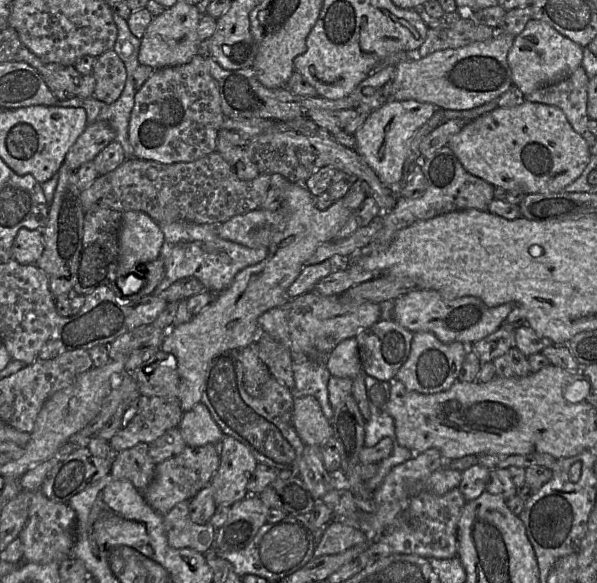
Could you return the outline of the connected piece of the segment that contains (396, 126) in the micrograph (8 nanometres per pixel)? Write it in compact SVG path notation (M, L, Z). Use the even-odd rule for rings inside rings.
M415 100L388 101L373 111L356 131L355 150L364 158L383 184L392 186L403 183L403 168L410 140L417 129L432 117L436 109L433 104Z

